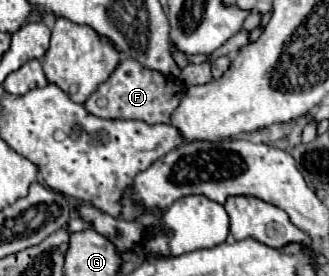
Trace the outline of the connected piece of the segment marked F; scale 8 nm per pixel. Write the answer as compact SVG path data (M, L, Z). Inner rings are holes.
M123 60L119 66L113 70L113 74L97 88L95 94L89 96L85 102L87 112L99 118L133 118L133 120L143 120L145 124L159 124L167 122L171 112L179 106L183 92L173 90L173 80L165 78L161 72L147 70L135 60ZM105 96L107 106L99 106L97 100Z

